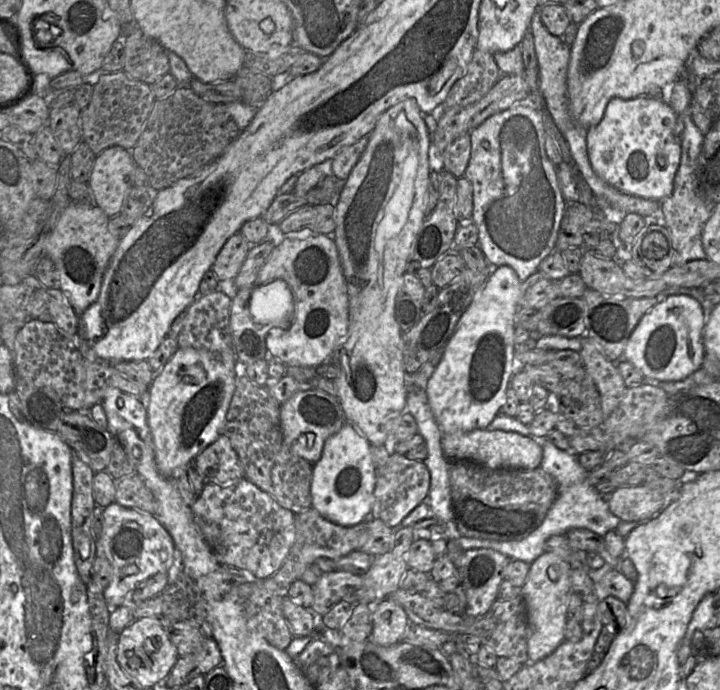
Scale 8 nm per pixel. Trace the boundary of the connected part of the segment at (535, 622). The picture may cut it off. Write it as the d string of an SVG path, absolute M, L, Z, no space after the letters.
M543 553L530 564L526 582L520 589L527 613L529 663L546 658L565 640L567 609L572 594L570 570L570 563L554 553Z

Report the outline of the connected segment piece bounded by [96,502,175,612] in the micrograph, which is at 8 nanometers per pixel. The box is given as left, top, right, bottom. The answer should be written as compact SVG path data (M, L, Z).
M116 502L111 503L110 505L106 506L103 509L102 534L100 538L96 541L96 556L105 557L110 562L113 569L111 582L103 592L104 599L109 607L109 612L110 612L110 607L120 607L123 601L125 600L125 598L127 597L127 595L130 594L136 588L136 586L140 584L141 582L147 580L148 578L158 573L163 573L163 572L168 573L168 571L171 569L171 567L174 565L174 562L175 562L174 551L175 551L175 545L174 545L171 535L168 533L165 527L160 523L160 521L156 518L155 515L151 513L147 513L147 512L142 512L136 509L126 508Z

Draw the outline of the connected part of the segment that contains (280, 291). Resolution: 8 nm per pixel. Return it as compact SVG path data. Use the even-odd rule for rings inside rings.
M280 279L256 286L250 299L250 311L261 324L287 319L294 311L293 294Z

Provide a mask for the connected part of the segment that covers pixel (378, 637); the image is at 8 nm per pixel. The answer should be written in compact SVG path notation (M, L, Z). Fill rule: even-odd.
M383 600L374 606L372 624L373 629L367 640L376 645L390 646L404 641L408 618L400 605L393 600Z

